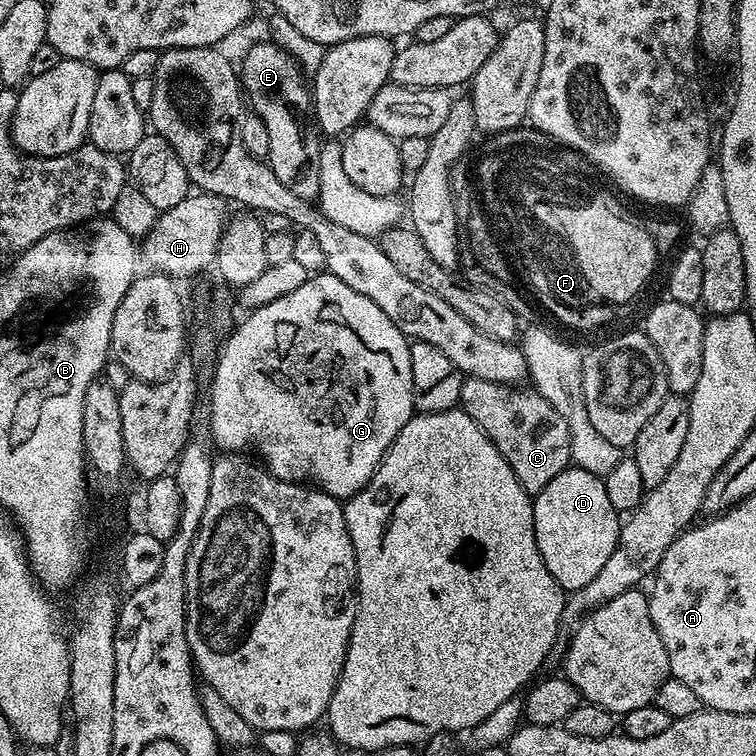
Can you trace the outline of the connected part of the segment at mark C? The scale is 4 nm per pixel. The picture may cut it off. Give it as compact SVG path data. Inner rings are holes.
M482 378L465 379L460 391L459 407L494 442L506 458L518 482L530 494L541 492L558 474L572 464L570 430L566 418L534 390L523 392L523 387L499 384Z

